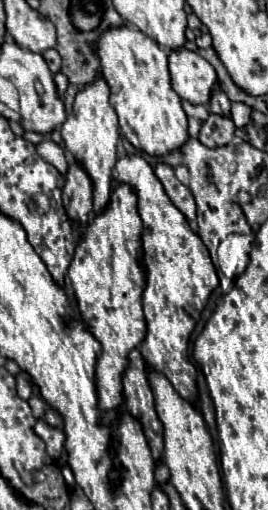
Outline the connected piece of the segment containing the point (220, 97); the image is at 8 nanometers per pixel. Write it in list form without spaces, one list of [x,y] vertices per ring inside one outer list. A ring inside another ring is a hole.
[[[216,88],[212,98],[210,98],[210,112],[218,114],[218,116],[224,116],[224,118],[232,116],[230,114],[230,100],[228,100],[228,96],[220,88]]]

